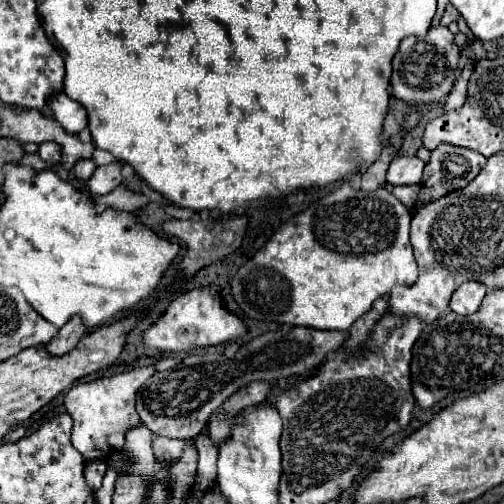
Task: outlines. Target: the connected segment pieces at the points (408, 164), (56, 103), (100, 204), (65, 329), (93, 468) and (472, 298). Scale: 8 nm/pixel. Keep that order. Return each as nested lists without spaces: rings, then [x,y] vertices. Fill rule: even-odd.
[[[396,156],[390,164],[386,173],[386,182],[392,186],[400,186],[400,184],[418,184],[422,178],[422,170],[424,170],[424,162],[420,158],[410,158],[410,156]]]
[[[64,92],[54,94],[48,100],[48,106],[54,112],[54,118],[64,126],[64,130],[68,130],[70,134],[78,134],[80,130],[84,130],[88,126],[88,118],[86,118],[86,110],[84,106],[80,106],[78,102],[74,102],[72,98],[68,98]]]
[[[118,186],[116,190],[112,190],[110,194],[104,196],[94,196],[94,206],[96,206],[96,214],[104,212],[106,208],[114,208],[114,210],[124,210],[124,212],[132,212],[140,206],[144,206],[144,196],[142,194],[134,194],[122,186]]]
[[[72,316],[60,330],[58,330],[58,334],[48,342],[48,350],[52,352],[52,354],[66,354],[66,352],[70,352],[76,344],[78,344],[78,340],[84,336],[88,332],[88,326],[82,322],[82,318],[80,316]]]
[[[92,460],[92,462],[86,462],[86,468],[84,468],[84,476],[86,476],[86,482],[92,490],[98,490],[102,486],[102,478],[106,474],[106,464],[102,460]]]
[[[464,282],[462,286],[456,288],[450,300],[450,308],[456,314],[474,314],[480,308],[480,302],[486,296],[486,286],[480,282]]]

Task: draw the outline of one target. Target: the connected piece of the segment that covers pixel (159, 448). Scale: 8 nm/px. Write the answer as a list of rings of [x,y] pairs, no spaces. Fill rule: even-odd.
[[[160,436],[154,438],[154,454],[156,454],[156,460],[160,462],[164,462],[164,458],[180,460],[182,448],[184,448],[184,442],[180,440],[170,440],[170,438],[160,438]]]

